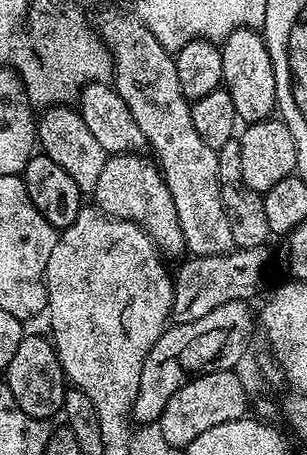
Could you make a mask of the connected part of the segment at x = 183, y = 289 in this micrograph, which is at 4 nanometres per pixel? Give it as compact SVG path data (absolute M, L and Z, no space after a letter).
M264 245L258 247L233 248L230 253L189 256L189 261L179 262L180 270L174 273L172 282L172 316L177 325L194 323L194 319L202 319L202 315L210 315L214 307L222 307L222 303L231 301L247 302L248 292L260 285L264 277L264 268L268 265L268 253Z

